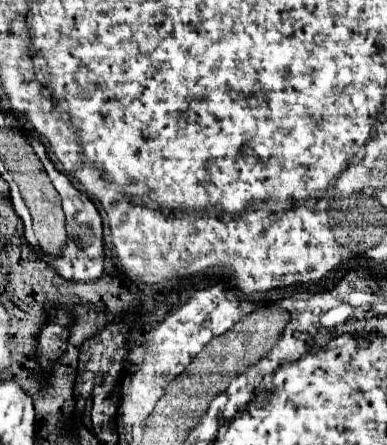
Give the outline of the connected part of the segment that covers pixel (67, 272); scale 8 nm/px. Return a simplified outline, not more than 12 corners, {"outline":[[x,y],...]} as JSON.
{"outline":[[33,140],[67,218],[69,282],[97,282],[105,262],[101,216]]}

